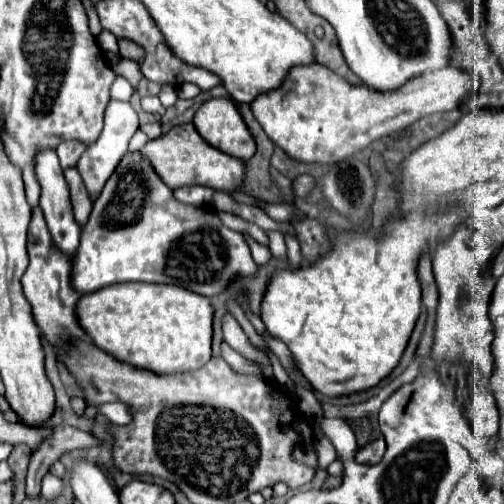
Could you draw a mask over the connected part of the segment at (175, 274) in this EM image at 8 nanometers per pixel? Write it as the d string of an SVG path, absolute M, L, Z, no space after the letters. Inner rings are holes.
M126 152L96 198L88 224L82 230L72 268L72 284L80 294L88 294L118 282L162 282L188 288L202 296L218 296L234 280L254 276L256 270L258 266L252 260L250 246L240 232L226 228L210 206L180 204L140 152Z

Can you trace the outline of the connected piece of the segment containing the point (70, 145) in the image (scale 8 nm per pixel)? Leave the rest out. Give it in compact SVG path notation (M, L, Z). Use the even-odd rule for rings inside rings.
M68 140L68 142L60 144L60 146L56 148L56 154L58 154L58 158L60 158L60 166L62 166L62 168L76 166L76 162L78 162L78 158L82 156L84 150L86 150L84 144L76 144L74 140Z

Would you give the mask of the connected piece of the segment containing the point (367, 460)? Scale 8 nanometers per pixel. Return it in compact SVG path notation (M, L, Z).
M364 446L356 452L356 462L360 464L376 464L382 460L386 446Z

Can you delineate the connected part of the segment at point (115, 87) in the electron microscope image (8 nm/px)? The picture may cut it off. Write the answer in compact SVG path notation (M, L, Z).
M118 76L118 78L114 80L114 84L112 84L110 98L112 98L112 100L124 100L124 102L126 102L126 100L130 100L132 92L134 92L134 88L130 86L130 82Z

